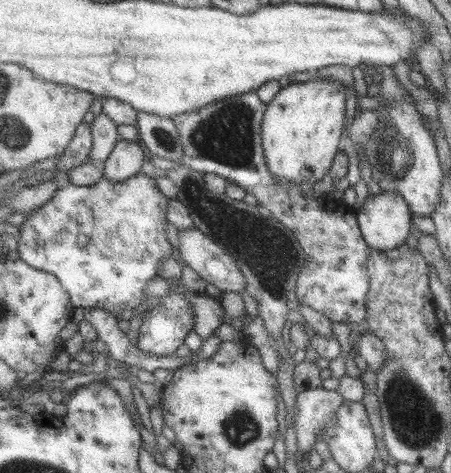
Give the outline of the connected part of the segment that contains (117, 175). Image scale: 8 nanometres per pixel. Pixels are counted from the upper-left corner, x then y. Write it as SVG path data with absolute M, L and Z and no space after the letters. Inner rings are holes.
M120 139L111 157L103 164L104 178L116 182L133 179L142 173L147 154L142 143Z

